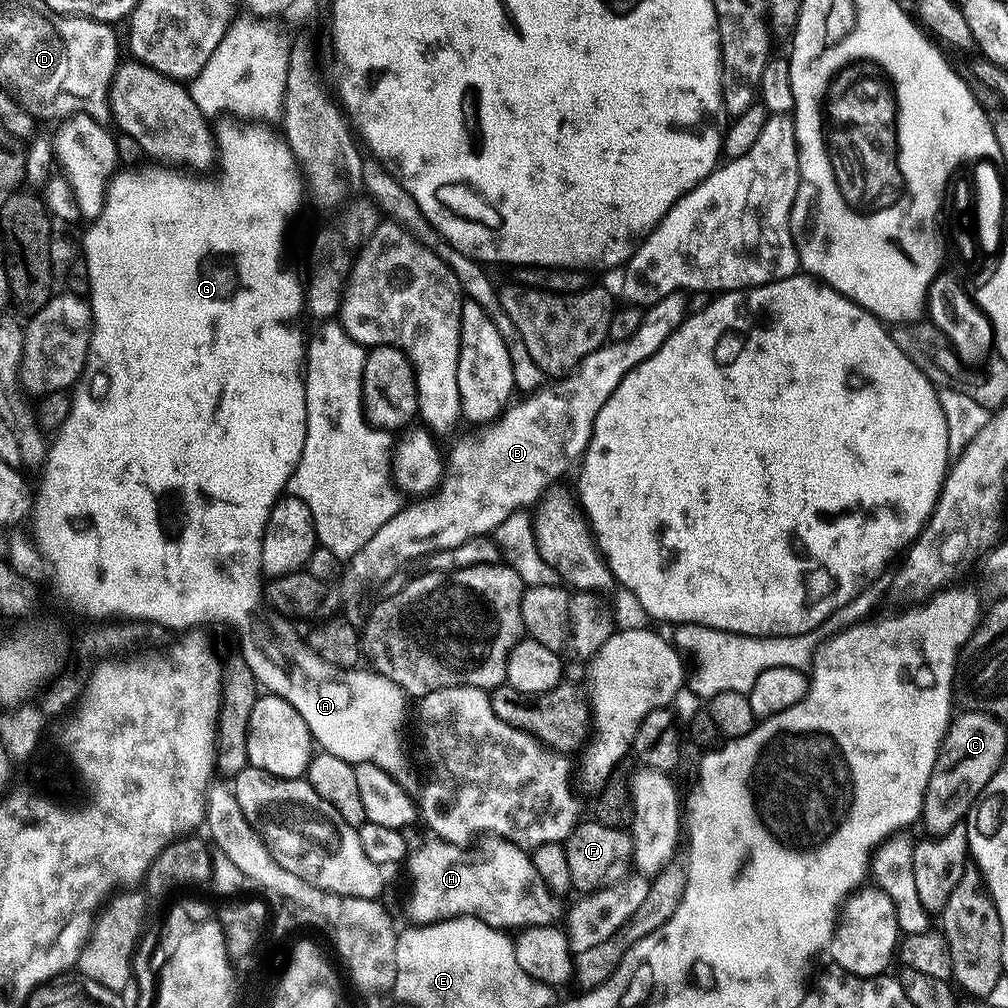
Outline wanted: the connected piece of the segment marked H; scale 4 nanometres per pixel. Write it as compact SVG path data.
M435 838L429 839L429 844L424 844L420 849L413 851L406 861L406 869L408 868L408 876L412 879L412 893L408 896L408 916L413 925L427 926L429 924L436 924L440 920L452 920L455 916L474 916L477 920L486 922L492 928L499 928L501 930L523 930L525 928L538 928L546 926L547 924L555 925L556 920L561 919L562 910L560 914L560 904L562 904L561 897L555 896L553 892L546 886L546 882L542 882L542 874L538 874L538 870L534 870L534 862L531 855L525 849L518 848L514 844L507 842L484 842L481 848L477 846L461 846L458 844L448 844L445 840L438 840Z

